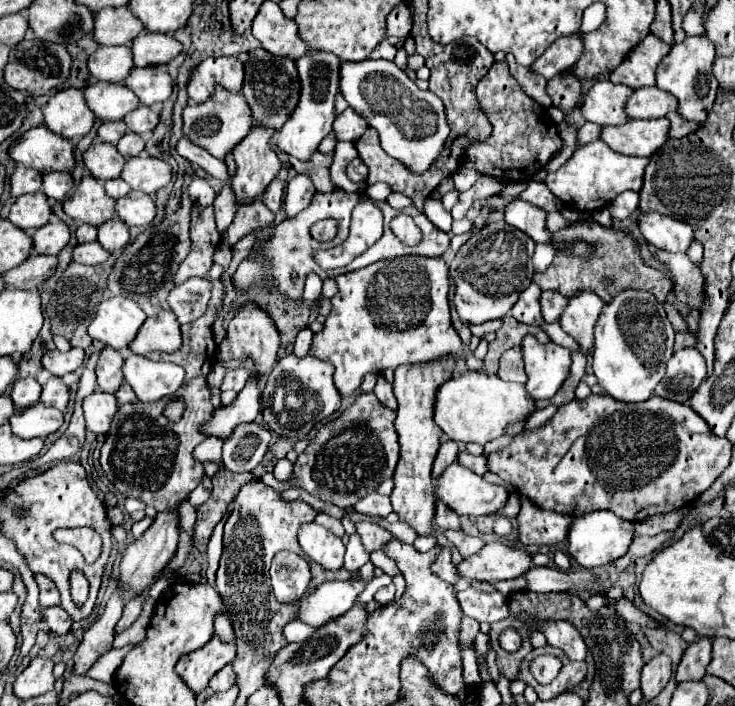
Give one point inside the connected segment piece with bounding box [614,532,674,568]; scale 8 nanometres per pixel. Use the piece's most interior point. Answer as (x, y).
(643, 545)

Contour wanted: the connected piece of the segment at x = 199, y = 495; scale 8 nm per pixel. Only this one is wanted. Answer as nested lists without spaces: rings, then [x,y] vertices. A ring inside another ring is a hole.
[[[204,476],[202,482],[198,484],[198,488],[194,488],[194,492],[190,494],[190,504],[194,508],[198,508],[200,504],[204,504],[208,500],[210,492],[212,492],[212,480],[210,480],[210,476]]]

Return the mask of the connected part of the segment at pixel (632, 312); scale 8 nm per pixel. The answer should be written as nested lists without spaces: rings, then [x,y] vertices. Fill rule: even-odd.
[[[644,290],[620,292],[600,314],[594,328],[594,376],[606,394],[620,402],[644,402],[654,394],[672,356],[674,330],[662,304]]]

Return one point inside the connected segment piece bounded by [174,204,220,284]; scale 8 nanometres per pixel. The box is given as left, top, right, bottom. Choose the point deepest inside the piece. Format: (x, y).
(205, 239)

